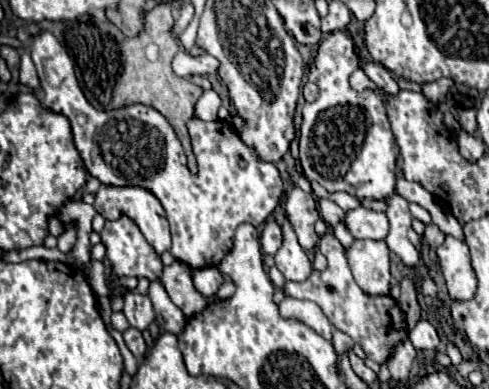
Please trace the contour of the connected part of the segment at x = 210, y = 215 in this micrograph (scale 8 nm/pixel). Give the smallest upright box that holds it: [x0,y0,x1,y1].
[29,30,283,268]

